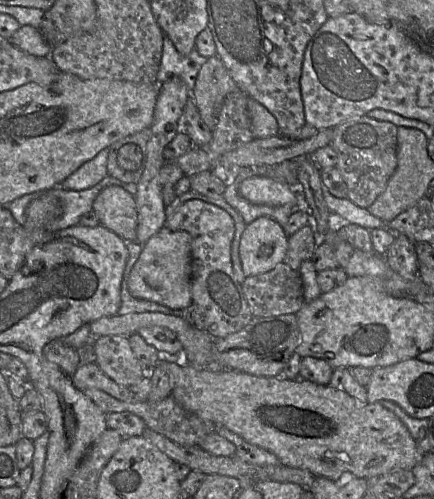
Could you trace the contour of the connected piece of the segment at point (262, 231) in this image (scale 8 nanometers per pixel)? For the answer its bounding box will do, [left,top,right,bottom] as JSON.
[239,216,288,277]

